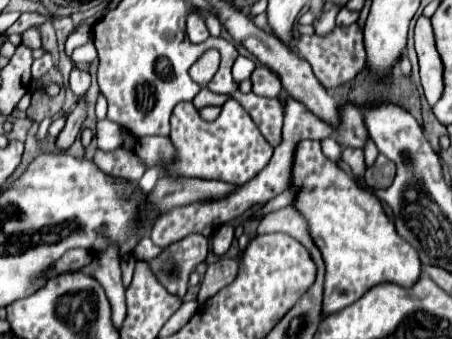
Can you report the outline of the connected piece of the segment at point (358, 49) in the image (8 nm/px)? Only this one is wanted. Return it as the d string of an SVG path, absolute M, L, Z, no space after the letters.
M358 24L336 26L328 36L318 36L318 34L300 36L296 40L296 50L302 58L306 58L310 62L314 76L326 90L338 88L346 82L354 80L366 62L366 52L364 52L364 44L362 44L362 28Z

